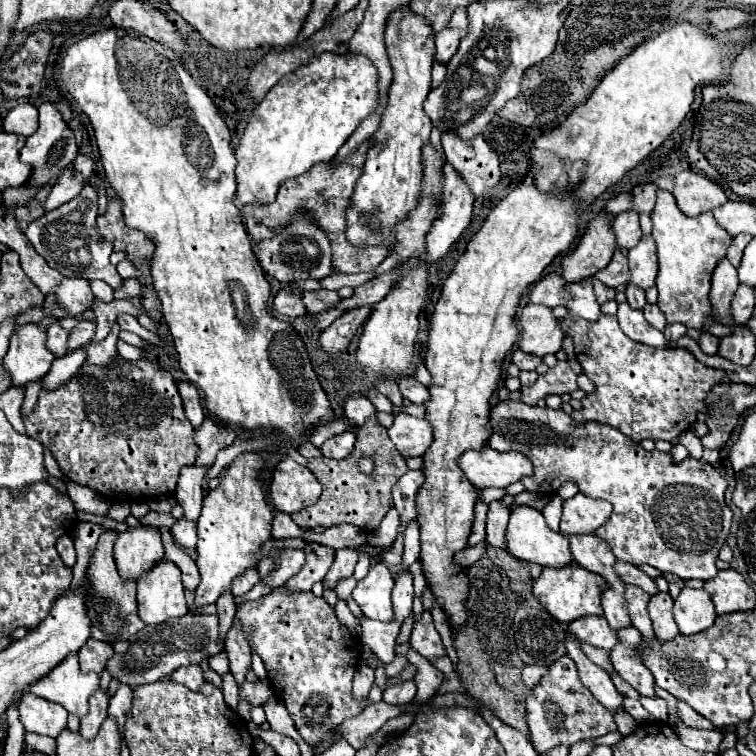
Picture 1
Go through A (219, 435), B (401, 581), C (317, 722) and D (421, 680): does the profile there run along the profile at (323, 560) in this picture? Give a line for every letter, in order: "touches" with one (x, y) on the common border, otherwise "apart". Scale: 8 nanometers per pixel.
A: apart
B: apart
C: touches (296, 592)
D: apart

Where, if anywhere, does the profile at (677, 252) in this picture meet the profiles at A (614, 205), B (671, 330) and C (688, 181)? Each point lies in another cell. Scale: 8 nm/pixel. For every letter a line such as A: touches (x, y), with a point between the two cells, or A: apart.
A: apart
B: touches (679, 323)
C: touches (683, 212)

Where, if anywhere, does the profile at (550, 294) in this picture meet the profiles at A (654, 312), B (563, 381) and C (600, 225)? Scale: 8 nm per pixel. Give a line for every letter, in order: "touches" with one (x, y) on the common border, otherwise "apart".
A: apart
B: apart
C: touches (561, 277)

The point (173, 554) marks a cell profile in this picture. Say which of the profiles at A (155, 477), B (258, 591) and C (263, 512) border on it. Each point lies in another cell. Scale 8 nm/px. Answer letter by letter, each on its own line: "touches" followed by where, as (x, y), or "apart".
A: apart
B: apart
C: touches (199, 575)

